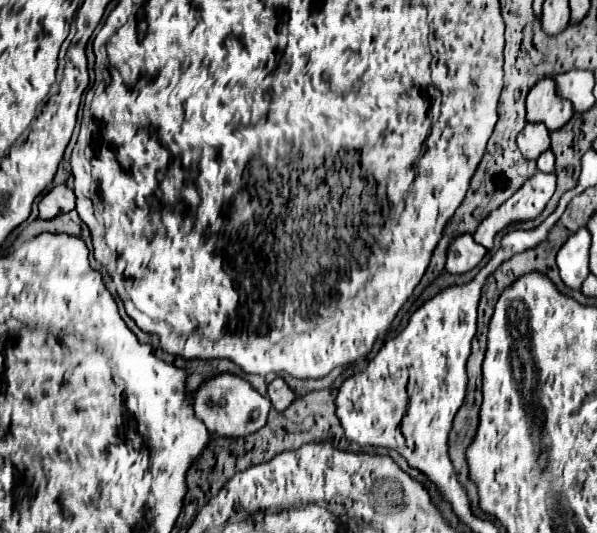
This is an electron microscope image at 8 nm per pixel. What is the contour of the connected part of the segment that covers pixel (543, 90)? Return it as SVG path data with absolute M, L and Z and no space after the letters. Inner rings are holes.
M542 78L526 98L526 112L528 122L544 122L548 130L556 130L572 118L574 106L556 96L556 84L552 78Z

